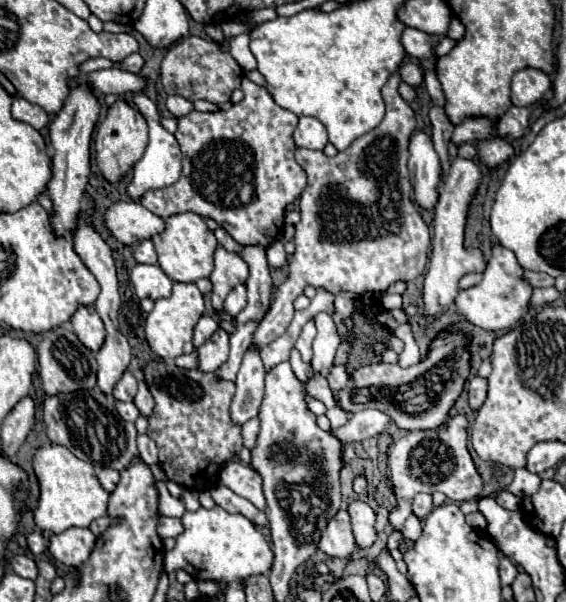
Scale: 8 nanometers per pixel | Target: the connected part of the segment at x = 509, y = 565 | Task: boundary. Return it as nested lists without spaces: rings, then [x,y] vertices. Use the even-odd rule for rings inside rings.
[[[500,555],[500,579],[502,579],[502,585],[512,585],[516,573],[518,573],[516,563],[512,563],[508,557]]]

